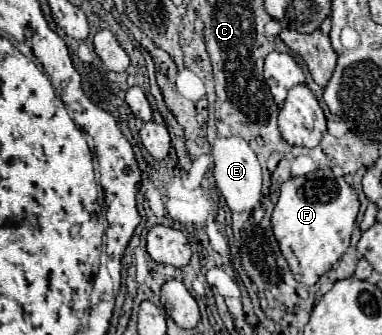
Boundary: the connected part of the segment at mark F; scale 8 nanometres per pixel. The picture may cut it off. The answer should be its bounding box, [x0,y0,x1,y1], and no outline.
[272,173,358,285]

